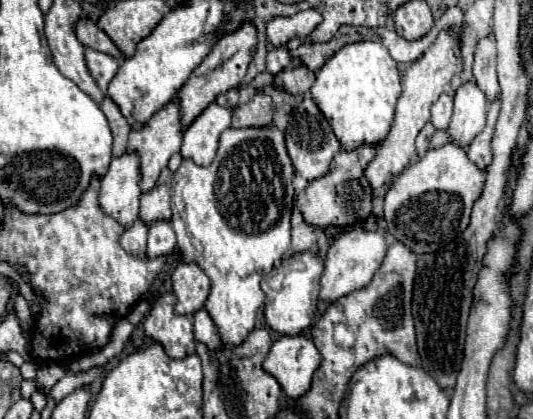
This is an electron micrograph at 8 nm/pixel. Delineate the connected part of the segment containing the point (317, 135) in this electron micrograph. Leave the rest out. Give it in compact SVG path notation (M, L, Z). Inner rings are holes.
M308 95L290 113L290 119L286 125L286 147L288 147L288 153L294 163L296 173L300 173L306 181L324 177L328 173L332 157L340 151L340 143L338 143L334 131L330 129L328 121L324 119L320 109Z

